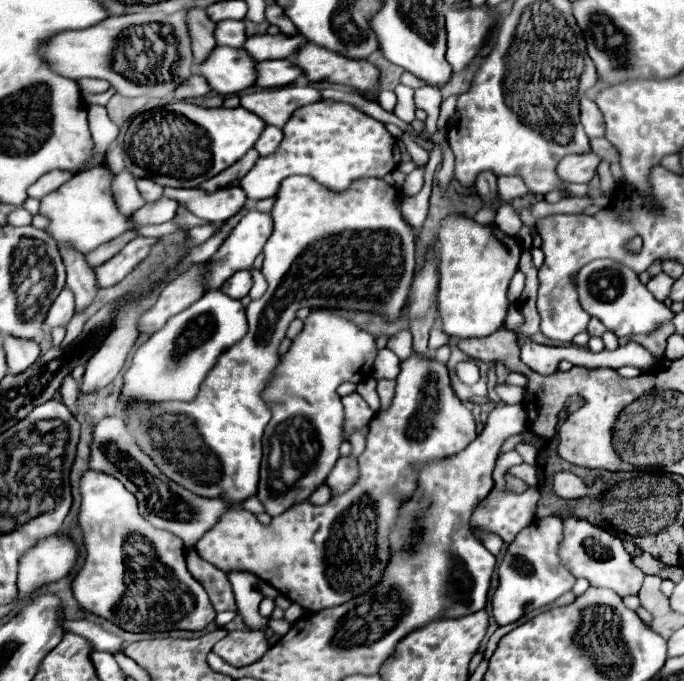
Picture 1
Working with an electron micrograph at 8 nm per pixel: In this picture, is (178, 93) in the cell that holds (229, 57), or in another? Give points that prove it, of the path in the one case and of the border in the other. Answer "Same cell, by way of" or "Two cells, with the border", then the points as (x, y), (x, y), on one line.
Two cells, with the border (194, 71), (197, 74), (203, 76), (203, 78), (207, 81), (211, 94)

